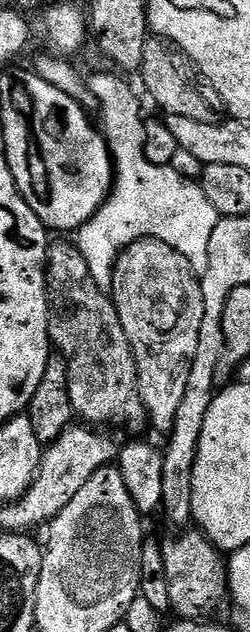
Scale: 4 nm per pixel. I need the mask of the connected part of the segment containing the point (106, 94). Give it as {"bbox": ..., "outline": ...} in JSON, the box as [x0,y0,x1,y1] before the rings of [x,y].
{"bbox":[76,72,220,287],"outline":[[[117,72],[94,73],[88,77],[88,93],[98,100],[98,109],[107,121],[104,136],[109,144],[114,162],[114,183],[110,195],[92,219],[76,230],[76,244],[80,255],[88,263],[92,279],[100,287],[109,286],[112,276],[112,263],[132,243],[151,237],[168,243],[201,275],[208,267],[208,243],[212,243],[212,231],[220,215],[204,193],[197,180],[189,181],[186,177],[197,178],[203,166],[196,155],[179,152],[176,167],[148,163],[144,155],[142,138],[142,105],[136,94],[130,90],[125,76]]]}

